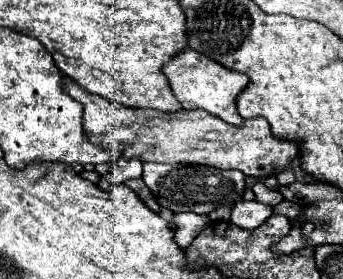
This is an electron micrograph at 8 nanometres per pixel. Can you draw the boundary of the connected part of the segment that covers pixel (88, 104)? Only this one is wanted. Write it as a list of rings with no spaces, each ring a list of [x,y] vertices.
[[[63,76],[61,88],[73,96],[73,100],[83,104],[83,132],[91,144],[107,150],[125,144],[125,150],[117,160],[139,158],[141,162],[189,162],[221,170],[241,170],[245,176],[265,178],[285,170],[289,162],[299,156],[299,148],[293,142],[271,136],[271,128],[265,118],[253,118],[243,126],[231,126],[203,110],[181,110],[169,114],[145,108],[125,108],[87,92],[69,76]]]

